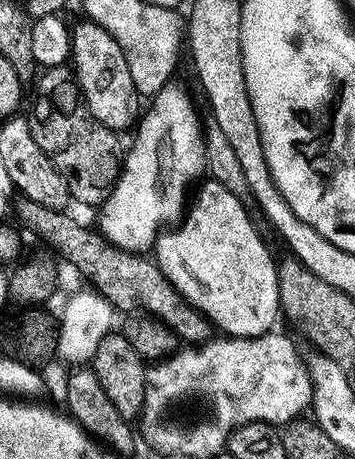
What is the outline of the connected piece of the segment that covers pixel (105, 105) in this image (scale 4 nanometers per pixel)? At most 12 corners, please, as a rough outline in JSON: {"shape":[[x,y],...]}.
{"shape":[[72,29],[74,77],[94,118],[136,129],[143,98],[113,36]]}

